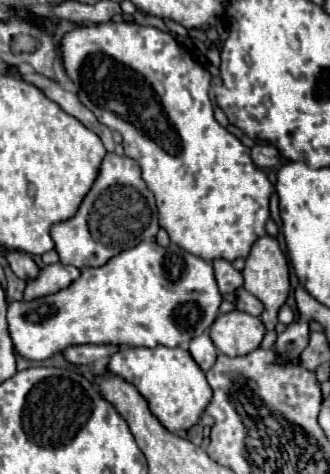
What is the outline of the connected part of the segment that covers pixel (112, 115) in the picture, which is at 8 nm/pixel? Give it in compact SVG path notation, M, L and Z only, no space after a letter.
M108 21L98 25L74 25L62 35L60 51L66 73L78 87L82 105L86 105L102 125L118 131L124 139L124 155L138 161L142 179L156 197L160 227L168 231L170 241L206 261L246 259L252 243L266 235L264 225L270 217L268 199L274 187L266 173L252 163L250 149L214 119L210 73L200 67L170 33L138 23Z

